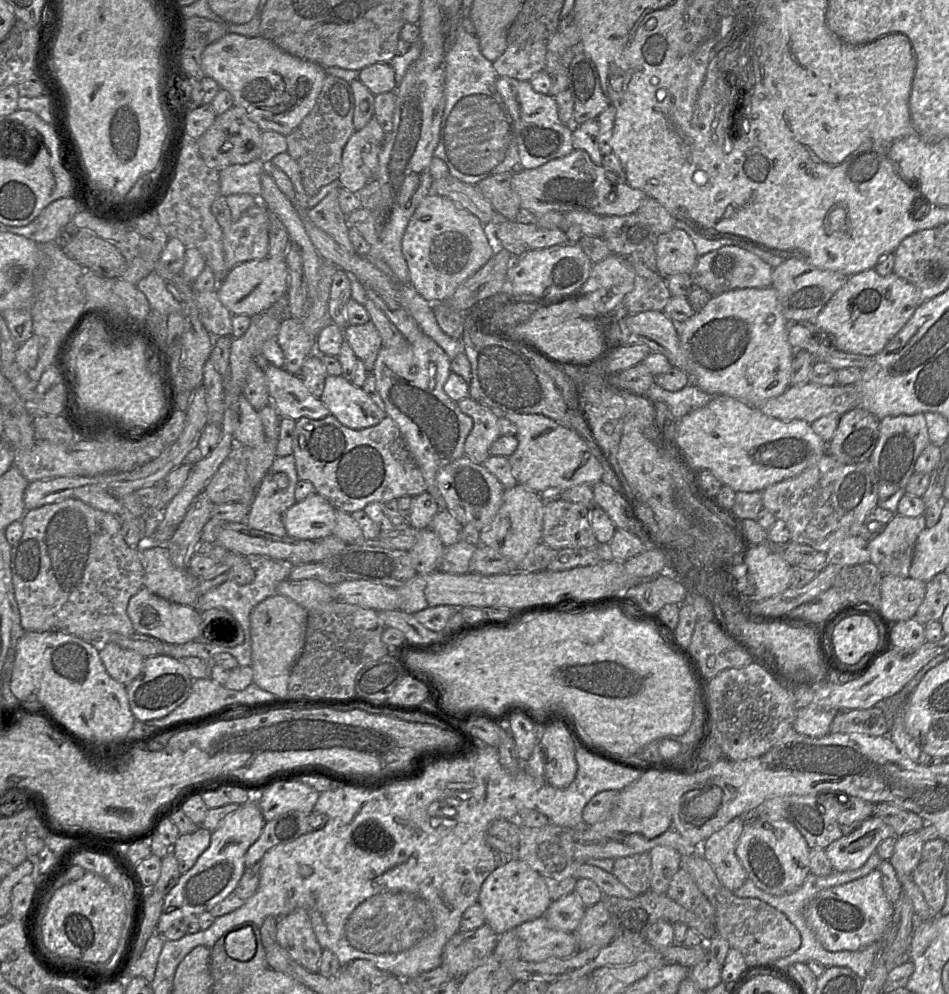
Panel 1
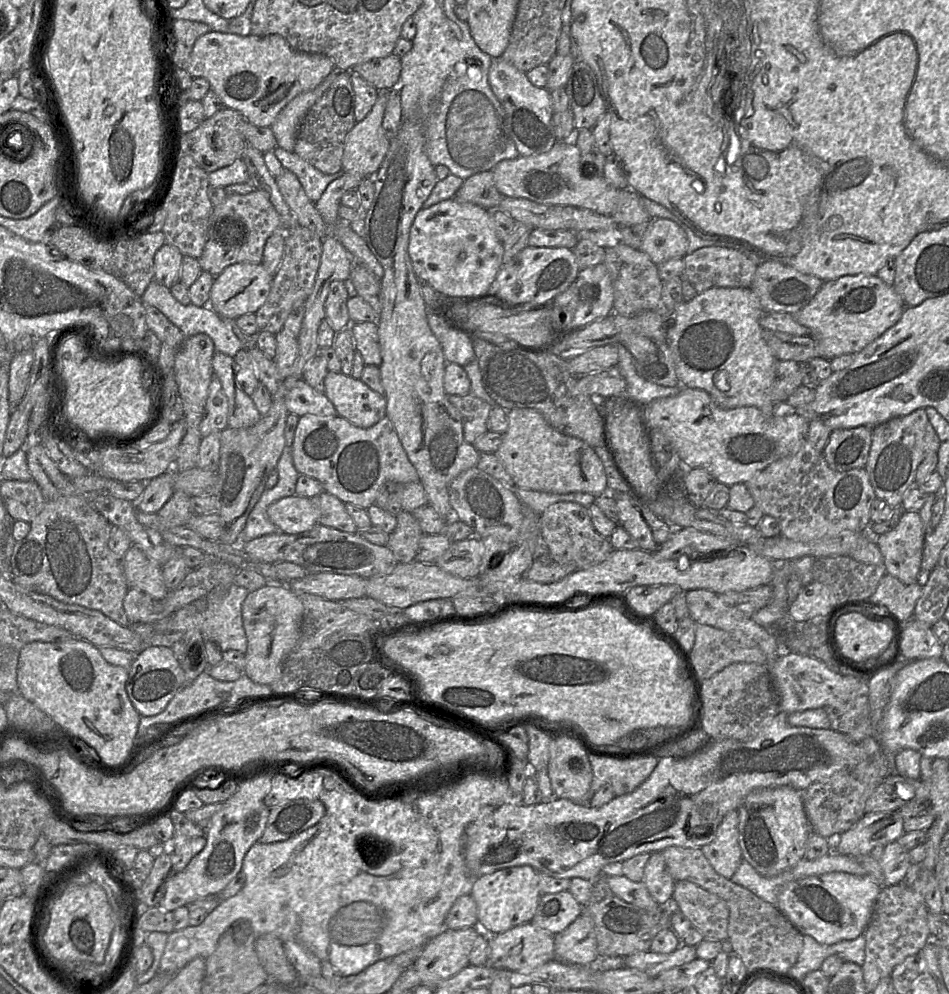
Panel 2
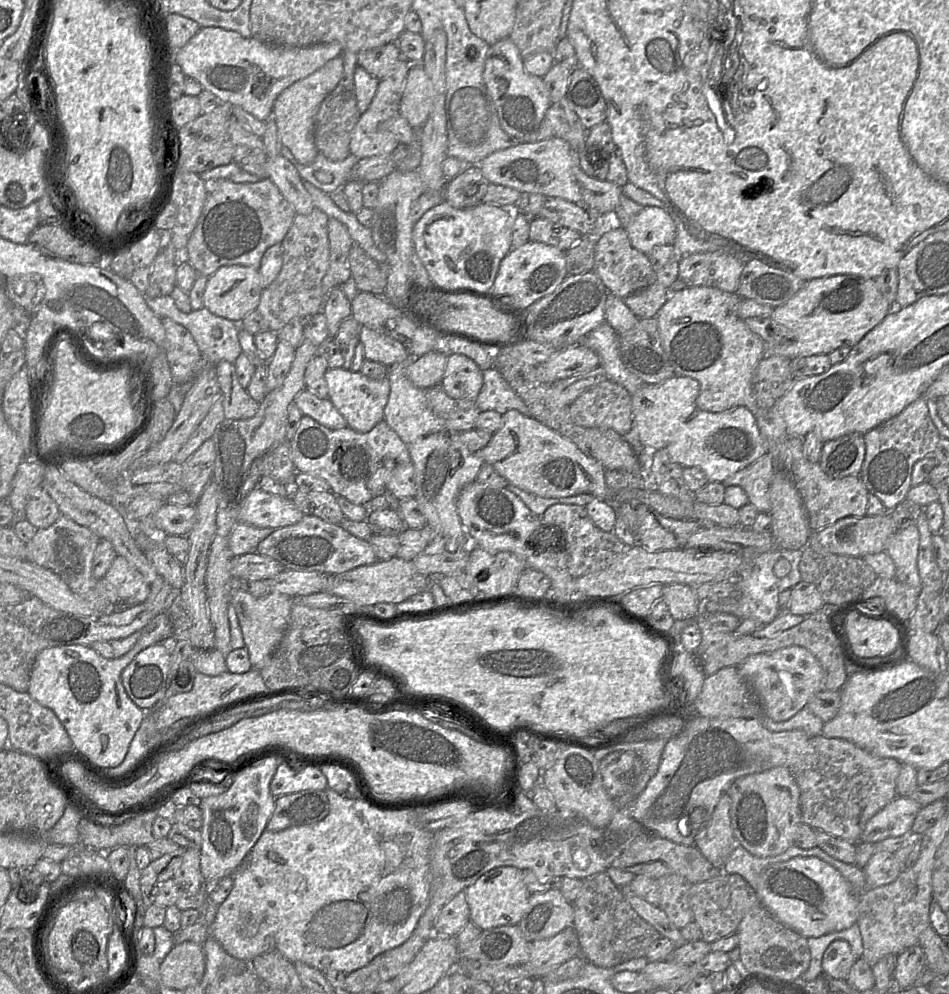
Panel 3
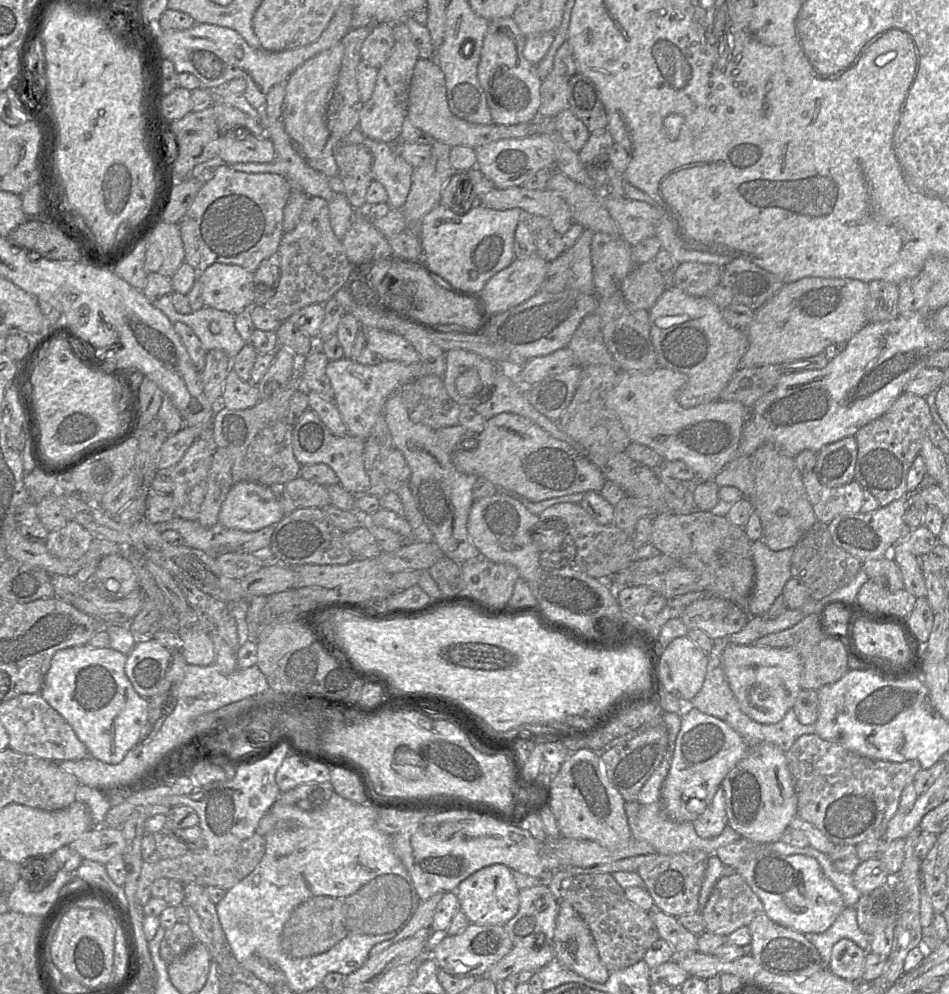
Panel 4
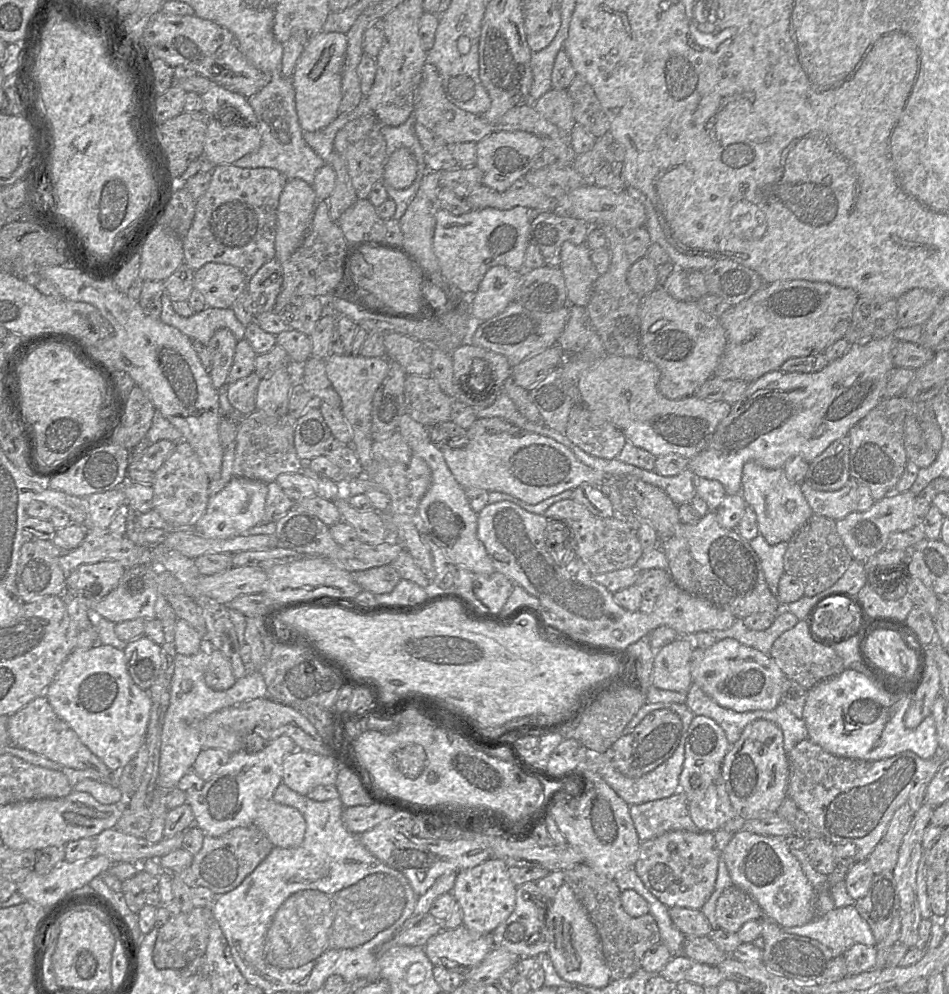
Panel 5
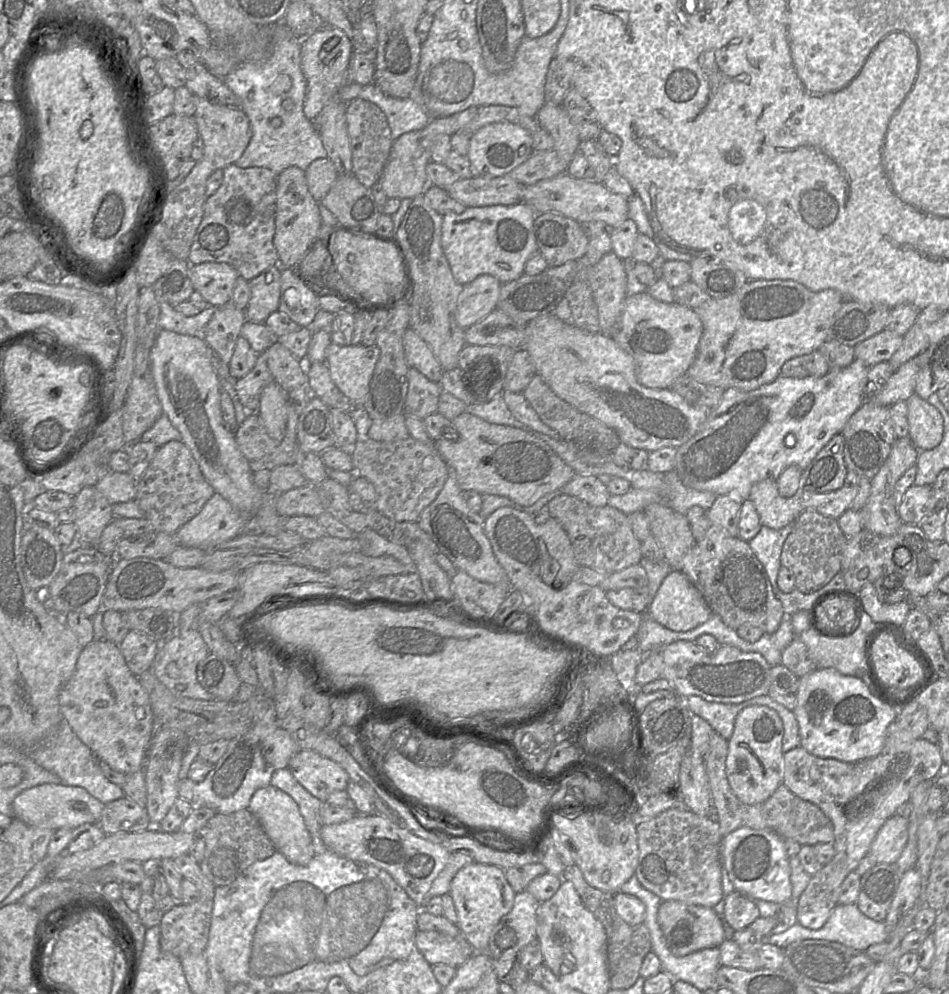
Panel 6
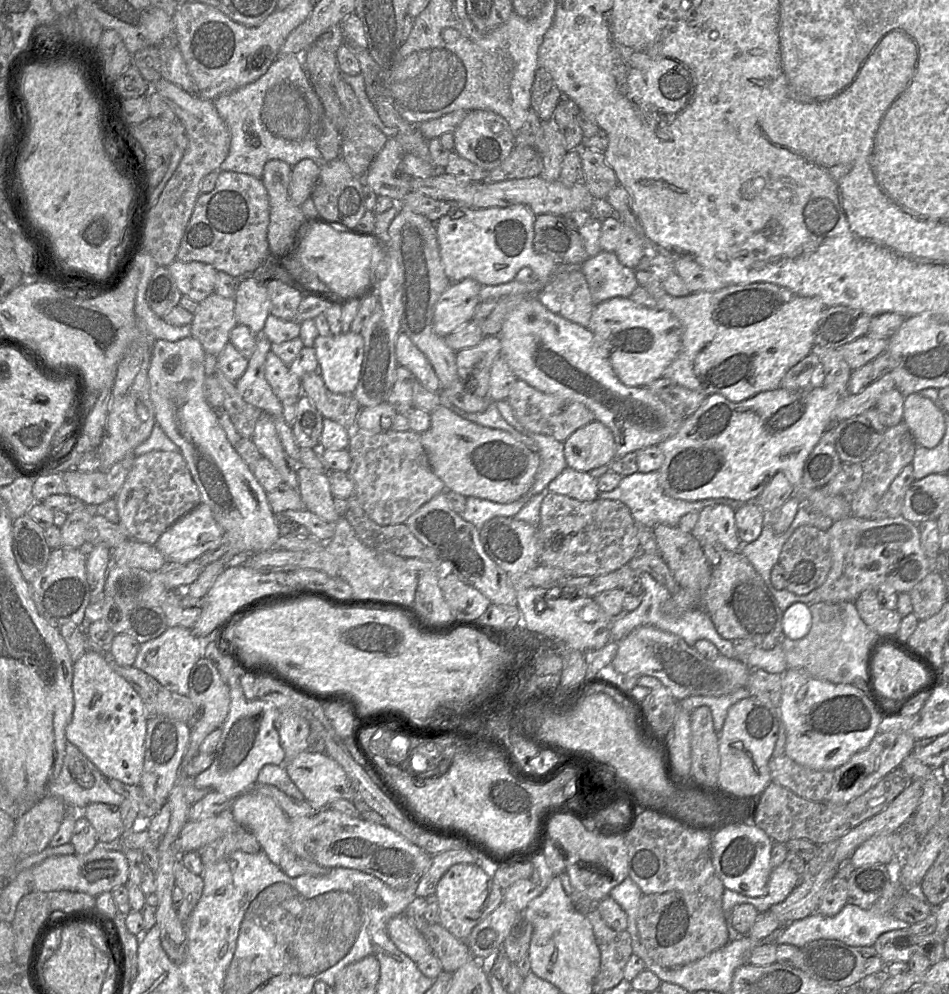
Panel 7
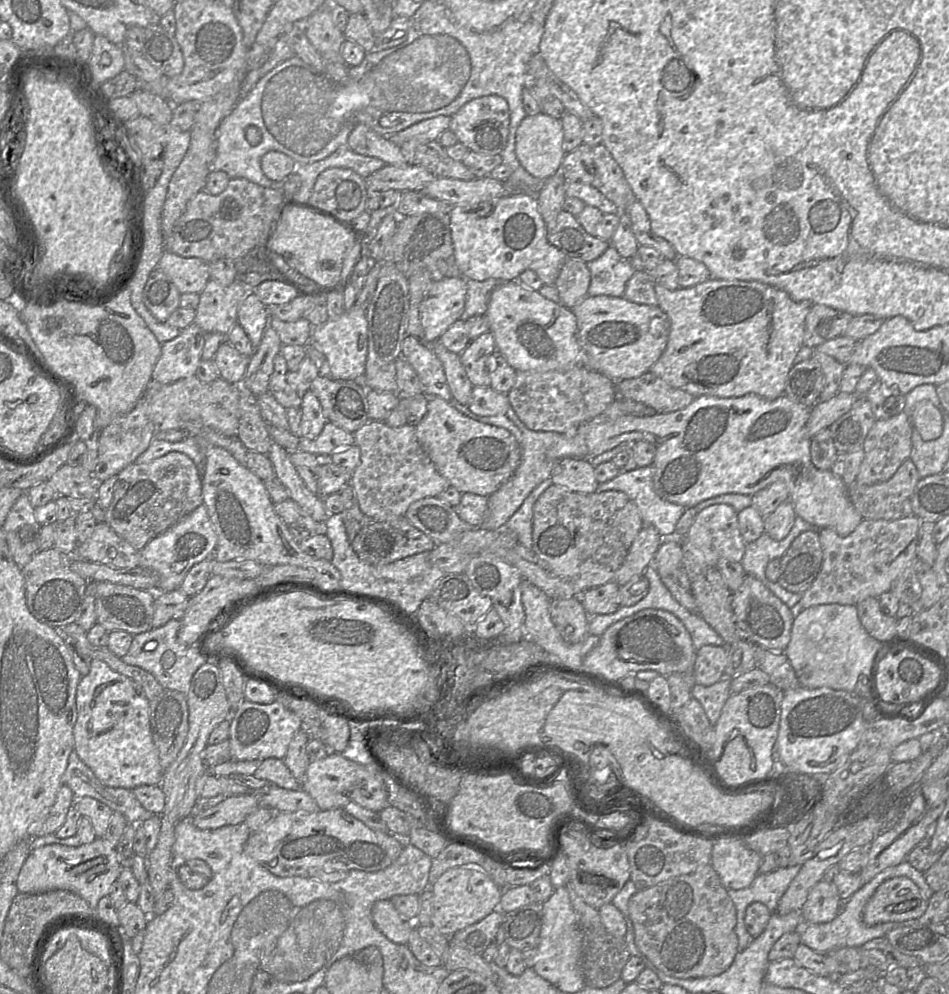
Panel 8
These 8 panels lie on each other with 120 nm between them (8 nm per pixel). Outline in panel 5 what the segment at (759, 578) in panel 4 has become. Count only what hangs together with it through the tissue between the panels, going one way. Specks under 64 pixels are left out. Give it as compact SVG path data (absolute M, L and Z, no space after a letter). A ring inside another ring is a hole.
M758 535L748 542L759 557L769 590L774 596L777 596L778 584L784 574L784 554L788 543L769 545L762 535Z

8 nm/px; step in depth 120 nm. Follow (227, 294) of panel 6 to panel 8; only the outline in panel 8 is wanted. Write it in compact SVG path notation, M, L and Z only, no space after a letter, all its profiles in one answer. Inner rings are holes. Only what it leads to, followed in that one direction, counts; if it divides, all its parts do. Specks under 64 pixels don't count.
M164 250L158 268L171 279L181 294L200 294L210 280L208 262L195 257L182 257L167 250Z

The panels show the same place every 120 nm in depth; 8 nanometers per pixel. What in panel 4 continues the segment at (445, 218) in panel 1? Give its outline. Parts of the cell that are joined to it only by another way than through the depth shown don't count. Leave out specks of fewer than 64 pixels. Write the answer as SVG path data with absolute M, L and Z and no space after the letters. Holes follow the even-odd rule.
M475 203L464 214L456 214L437 204L421 223L419 242L422 260L454 287L468 293L481 292L486 282L515 259L514 233L520 219L527 217L522 209L494 210Z

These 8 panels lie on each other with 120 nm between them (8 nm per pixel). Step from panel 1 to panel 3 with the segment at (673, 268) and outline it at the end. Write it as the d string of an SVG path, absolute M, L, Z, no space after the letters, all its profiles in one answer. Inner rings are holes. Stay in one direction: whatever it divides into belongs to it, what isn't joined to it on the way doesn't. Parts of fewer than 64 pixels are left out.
M643 207L624 228L633 248L648 254L655 246L671 245L676 226L670 214L658 207Z

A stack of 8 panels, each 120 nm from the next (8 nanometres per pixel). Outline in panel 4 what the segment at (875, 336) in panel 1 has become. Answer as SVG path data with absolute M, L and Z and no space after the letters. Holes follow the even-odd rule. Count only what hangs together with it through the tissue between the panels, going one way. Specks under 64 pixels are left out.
M805 277L786 283L761 307L754 310L754 318L746 329L748 349L740 362L740 368L761 365L780 365L783 362L815 356L829 345L849 341L868 323L866 301L869 283L852 278Z

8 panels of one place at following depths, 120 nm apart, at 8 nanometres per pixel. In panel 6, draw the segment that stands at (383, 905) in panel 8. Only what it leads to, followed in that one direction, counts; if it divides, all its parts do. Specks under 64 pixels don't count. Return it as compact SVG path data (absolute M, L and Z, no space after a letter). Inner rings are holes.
M417 931L415 944L431 966L445 964L457 968L475 953L461 933L450 937L434 931Z

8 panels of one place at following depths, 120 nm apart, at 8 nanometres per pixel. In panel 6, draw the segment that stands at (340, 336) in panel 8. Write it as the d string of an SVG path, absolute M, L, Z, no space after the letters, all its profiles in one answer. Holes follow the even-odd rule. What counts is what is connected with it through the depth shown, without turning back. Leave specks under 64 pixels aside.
M330 343L326 350L324 363L328 366L333 383L350 400L349 414L353 420L354 412L364 408L378 359L379 350L376 346L339 346Z

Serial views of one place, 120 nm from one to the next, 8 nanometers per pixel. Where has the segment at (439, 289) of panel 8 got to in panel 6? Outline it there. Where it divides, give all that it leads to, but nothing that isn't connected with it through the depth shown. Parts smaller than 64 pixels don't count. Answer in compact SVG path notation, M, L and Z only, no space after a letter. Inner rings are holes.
M483 274L463 286L458 296L455 320L466 329L485 318L496 308L501 283L492 275Z

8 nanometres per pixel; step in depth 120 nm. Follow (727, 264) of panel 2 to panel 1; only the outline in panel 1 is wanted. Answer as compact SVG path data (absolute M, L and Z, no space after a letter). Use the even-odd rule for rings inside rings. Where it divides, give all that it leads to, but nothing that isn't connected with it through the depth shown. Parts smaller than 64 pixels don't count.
M724 246L698 257L690 278L693 284L714 296L735 289L770 287L772 271L773 268L755 254L736 246Z

